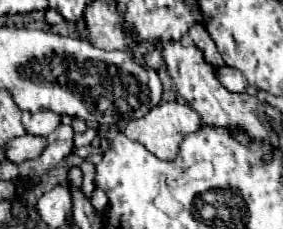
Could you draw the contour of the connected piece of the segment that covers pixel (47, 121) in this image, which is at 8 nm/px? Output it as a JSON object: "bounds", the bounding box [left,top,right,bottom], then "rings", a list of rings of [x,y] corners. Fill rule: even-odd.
{"bounds":[21,111,61,135],"rings":[[[39,111],[39,113],[23,113],[21,117],[21,123],[23,123],[23,129],[29,133],[29,135],[49,135],[61,121],[61,117],[55,115],[53,111]]]}

